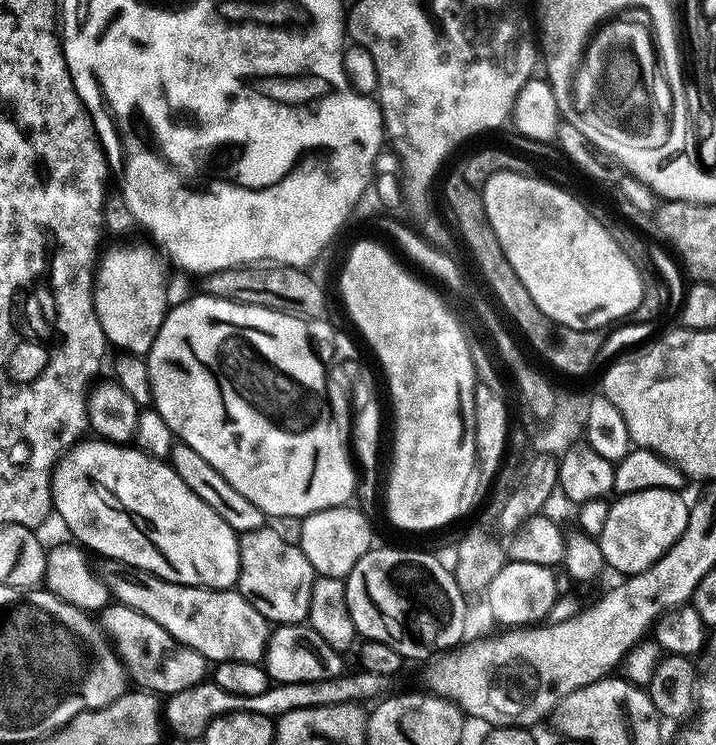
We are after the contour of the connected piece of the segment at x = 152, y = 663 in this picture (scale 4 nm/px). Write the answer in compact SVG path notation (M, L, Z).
M119 602L109 603L103 609L103 616L103 629L114 641L127 675L136 683L133 685L169 698L178 691L194 688L209 675L210 664L204 659L204 655L175 640L169 632L162 630L162 626L158 626L158 622L154 622L154 618L146 618L146 614Z

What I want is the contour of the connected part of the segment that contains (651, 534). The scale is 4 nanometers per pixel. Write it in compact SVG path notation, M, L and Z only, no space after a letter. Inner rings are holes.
M655 488L654 490L638 490L637 492L625 492L619 498L613 499L608 506L606 514L606 526L602 526L602 534L598 537L604 562L607 567L618 570L624 577L636 576L642 570L654 566L678 538L682 538L682 530L686 530L688 521L689 501L680 497L679 491L671 488Z

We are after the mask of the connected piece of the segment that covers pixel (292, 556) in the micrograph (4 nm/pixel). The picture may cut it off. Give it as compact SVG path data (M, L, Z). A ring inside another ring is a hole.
M271 526L245 532L240 541L238 591L273 625L303 624L308 619L314 573L299 543L287 540Z

